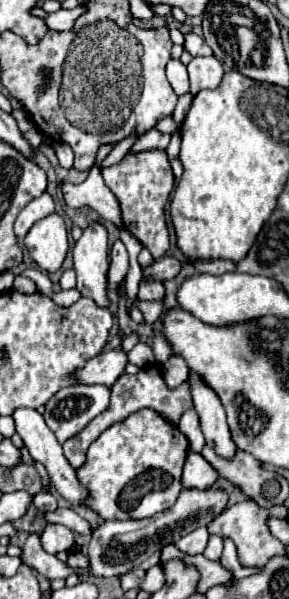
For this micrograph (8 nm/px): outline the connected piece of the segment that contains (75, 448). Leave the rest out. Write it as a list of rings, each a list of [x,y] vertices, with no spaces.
[[[157,367],[141,369],[137,375],[127,375],[127,373],[123,373],[123,375],[115,381],[115,385],[111,387],[111,403],[109,403],[109,407],[107,407],[101,415],[97,415],[83,431],[79,431],[75,437],[71,437],[69,441],[63,443],[63,451],[65,451],[67,461],[69,461],[75,469],[81,467],[81,465],[85,463],[85,453],[87,453],[89,445],[91,445],[109,425],[113,425],[113,423],[117,423],[117,421],[123,421],[125,417],[129,417],[131,413],[135,413],[135,411],[139,411],[139,409],[143,409],[143,407],[149,407],[149,409],[161,413],[165,419],[169,419],[173,425],[177,425],[181,413],[191,407],[189,383],[183,383],[183,385],[177,387],[177,389],[169,389],[169,387],[165,385],[165,381],[163,381],[161,369],[157,369]]]

